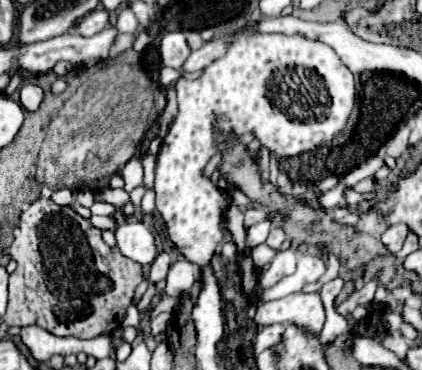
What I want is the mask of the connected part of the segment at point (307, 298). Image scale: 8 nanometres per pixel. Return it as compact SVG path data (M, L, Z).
M293 293L277 301L267 301L257 309L255 315L257 325L271 325L271 323L291 323L299 325L307 335L317 335L325 323L325 307L321 303L319 293Z

